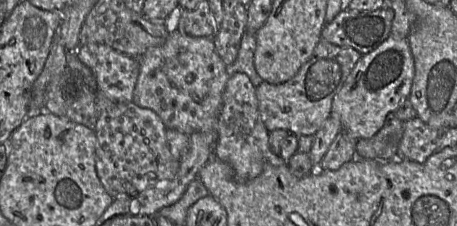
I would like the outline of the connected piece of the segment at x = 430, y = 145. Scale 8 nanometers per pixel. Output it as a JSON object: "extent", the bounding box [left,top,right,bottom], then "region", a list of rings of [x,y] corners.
{"extent":[397,116,441,162],"region":[[[417,116],[404,124],[404,132],[400,141],[397,156],[400,159],[425,162],[438,150],[441,129],[429,127]]]}

